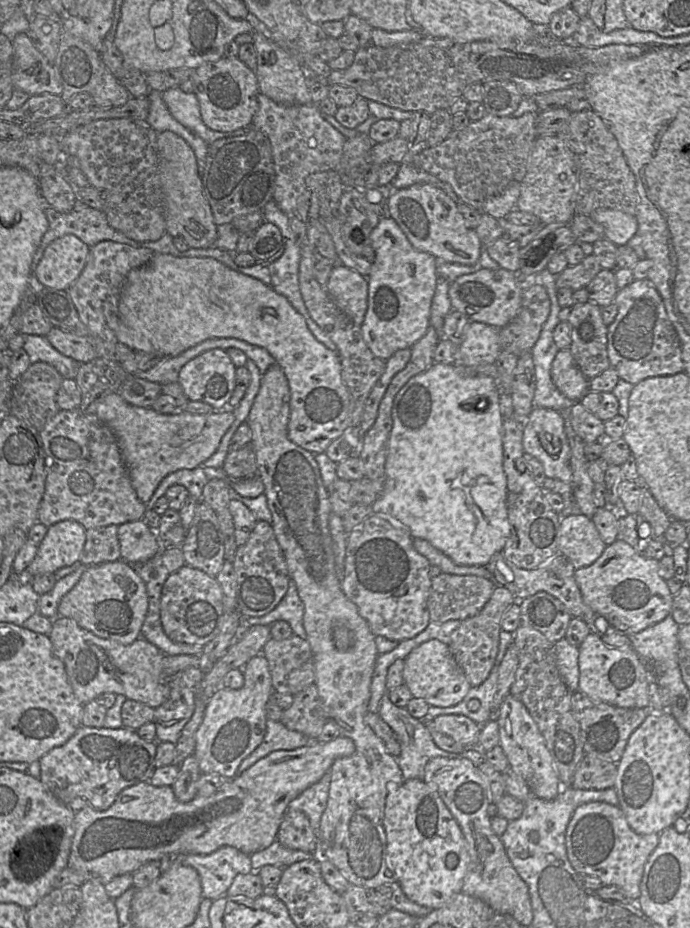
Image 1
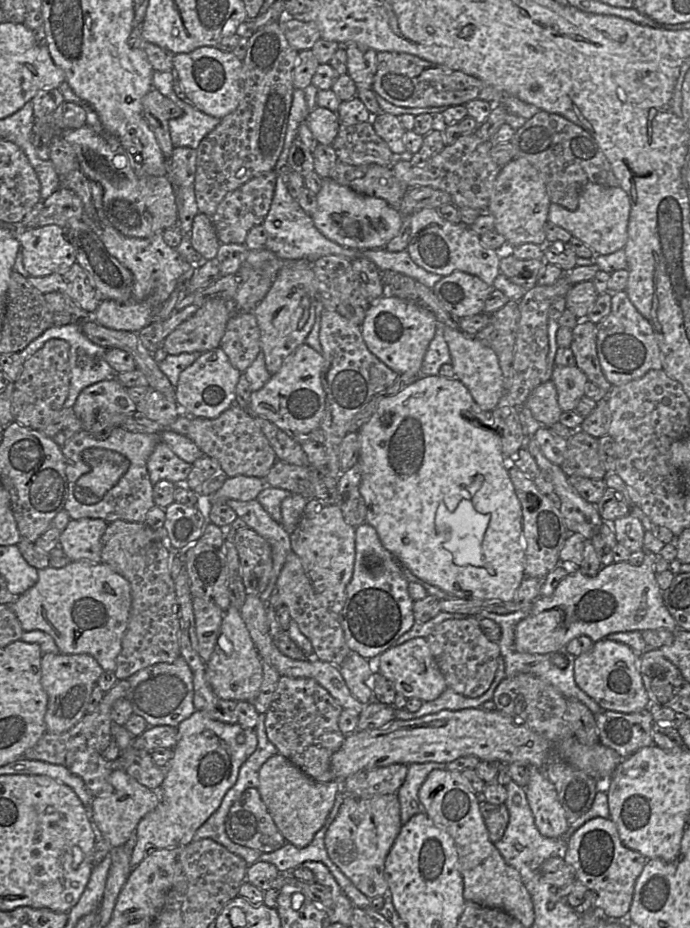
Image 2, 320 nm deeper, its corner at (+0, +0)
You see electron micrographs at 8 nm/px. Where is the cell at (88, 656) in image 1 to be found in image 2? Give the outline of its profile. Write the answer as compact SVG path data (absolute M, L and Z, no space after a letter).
M63 653L43 654L41 670L42 687L48 696L45 714L46 733L63 733L71 729L86 714L92 690L104 670L91 655Z

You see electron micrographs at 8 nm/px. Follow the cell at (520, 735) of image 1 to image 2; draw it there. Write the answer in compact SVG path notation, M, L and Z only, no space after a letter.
M528 766L529 781L523 787L535 825L541 835L557 838L569 829L569 822L559 801L556 789L544 771Z

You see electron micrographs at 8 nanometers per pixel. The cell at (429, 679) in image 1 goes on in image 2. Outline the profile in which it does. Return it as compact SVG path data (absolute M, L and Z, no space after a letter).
M417 637L401 645L393 645L375 660L373 666L394 686L396 693L407 699L417 698L422 702L437 699L447 688L445 678L440 671L428 642Z

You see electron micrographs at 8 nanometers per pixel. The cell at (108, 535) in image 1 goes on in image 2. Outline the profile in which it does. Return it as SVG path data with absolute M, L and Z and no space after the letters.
M116 520L102 536L101 562L125 577L131 586L129 622L122 639L114 672L118 680L160 662L172 663L180 656L179 605L170 575L170 548L145 523Z

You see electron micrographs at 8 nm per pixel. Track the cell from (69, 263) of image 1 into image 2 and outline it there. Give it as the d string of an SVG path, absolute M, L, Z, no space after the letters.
M58 225L28 228L16 237L22 247L25 270L33 277L65 271L76 262L67 230Z

